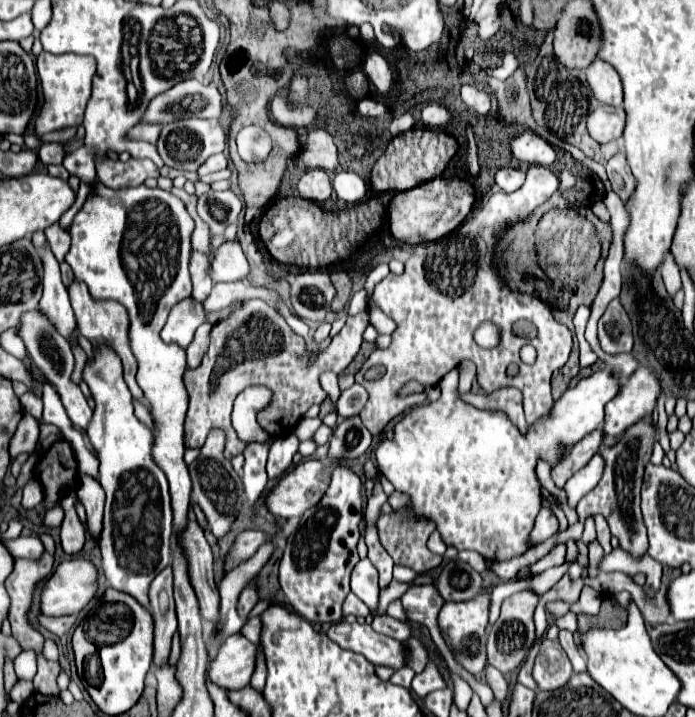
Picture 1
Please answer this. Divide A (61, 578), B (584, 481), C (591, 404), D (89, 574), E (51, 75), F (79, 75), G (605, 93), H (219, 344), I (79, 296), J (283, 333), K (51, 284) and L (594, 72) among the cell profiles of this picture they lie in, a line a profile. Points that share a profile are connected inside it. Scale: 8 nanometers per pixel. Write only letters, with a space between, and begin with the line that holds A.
A D
B
C
E F
G L
H J
I
K

